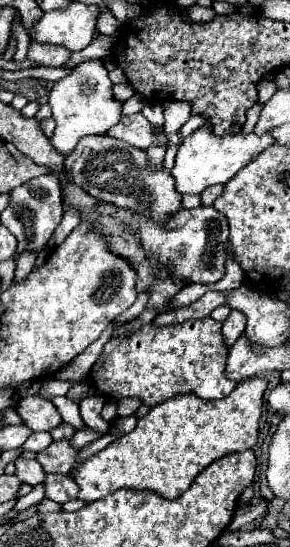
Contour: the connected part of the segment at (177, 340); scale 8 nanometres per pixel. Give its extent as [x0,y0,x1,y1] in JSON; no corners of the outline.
[90,318,236,406]

